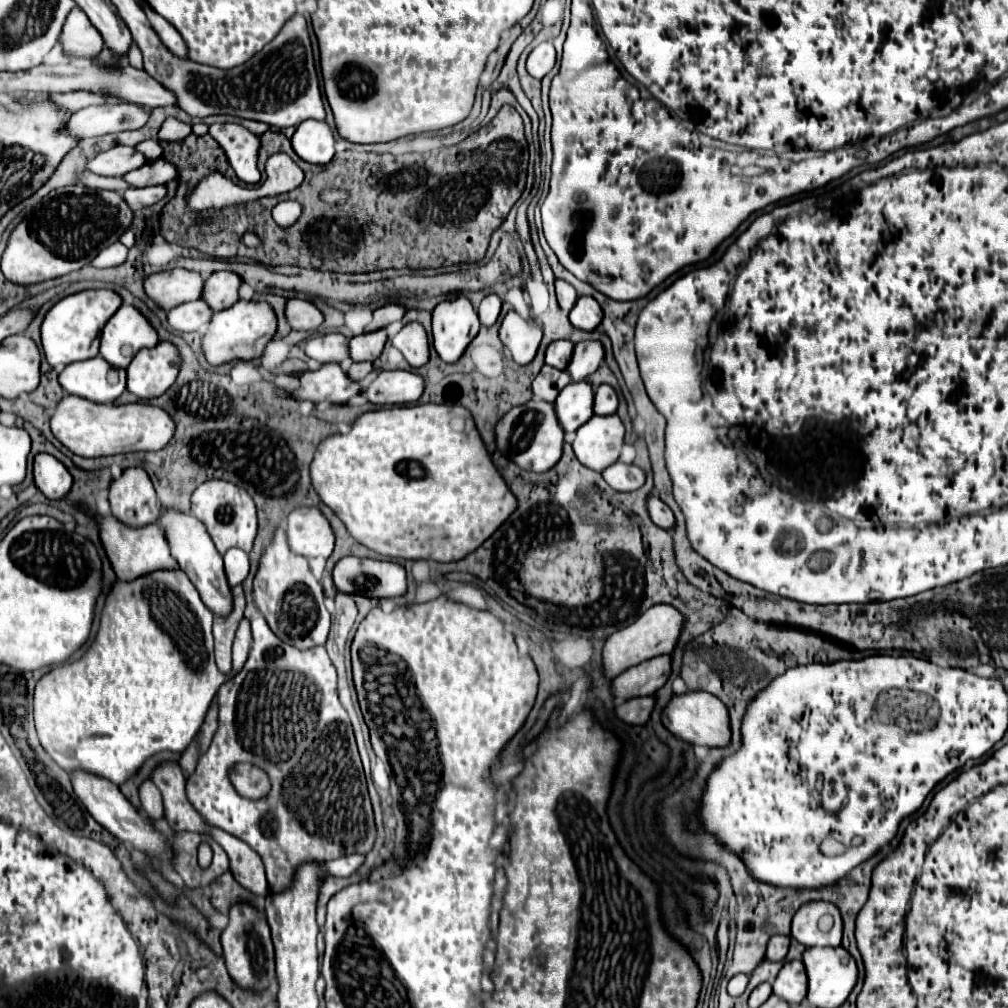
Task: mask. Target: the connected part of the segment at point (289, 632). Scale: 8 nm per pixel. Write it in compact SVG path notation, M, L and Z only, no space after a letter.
M283 528L275 532L273 542L261 556L261 564L253 580L253 594L257 608L265 616L269 628L285 644L295 646L299 650L309 650L327 642L329 612L323 604L323 588L311 574L307 558L301 558L289 550Z

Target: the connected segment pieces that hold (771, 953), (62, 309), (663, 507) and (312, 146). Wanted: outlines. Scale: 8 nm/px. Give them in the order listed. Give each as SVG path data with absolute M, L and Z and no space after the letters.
M773 936L767 946L767 960L781 962L789 950L789 938L787 936Z
M83 290L59 300L41 324L41 344L49 366L63 368L71 362L89 360L99 354L99 334L105 322L121 306L119 294L113 290Z
M649 494L649 498L647 498L647 510L649 510L651 520L653 520L657 526L661 526L661 528L665 528L665 530L671 530L671 528L673 528L673 524L675 524L673 512L671 512L669 506L667 506L661 498L657 498L655 494Z
M305 120L297 126L291 138L295 154L311 164L327 164L335 154L333 130L327 122Z

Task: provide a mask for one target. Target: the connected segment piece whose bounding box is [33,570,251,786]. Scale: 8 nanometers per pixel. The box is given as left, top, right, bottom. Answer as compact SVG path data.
M167 570L167 572L157 572L157 574L147 574L145 578L137 578L133 582L121 582L117 580L117 584L113 586L107 602L105 602L105 608L103 608L103 614L101 614L101 628L97 632L97 638L95 642L91 644L91 648L85 652L85 656L77 662L71 662L71 664L63 664L63 666L57 666L53 668L51 672L47 672L35 686L35 728L37 728L37 734L39 734L39 742L41 746L45 748L45 752L67 772L67 774L75 774L79 770L83 772L89 772L89 774L95 774L95 776L101 776L109 782L113 782L115 786L121 786L125 784L127 780L131 780L139 768L145 764L141 762L145 756L151 754L159 754L159 752L175 752L175 754L183 754L183 750L187 750L187 746L193 742L193 738L197 736L201 724L205 722L205 716L207 716L207 710L211 706L211 700L215 696L215 692L219 690L219 686L223 682L230 680L241 670L241 666L245 664L247 656L249 656L249 650L251 650L251 628L249 628L249 620L243 618L241 624L239 624L239 630L237 630L237 636L235 636L235 642L232 647L232 674L221 674L215 666L215 658L213 658L213 636L211 636L211 614L207 610L207 606L201 602L199 598L199 592L195 590L195 586L191 584L191 580L181 572L181 570Z

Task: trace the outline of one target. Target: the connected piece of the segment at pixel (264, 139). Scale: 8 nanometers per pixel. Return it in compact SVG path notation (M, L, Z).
M267 130L265 134L259 136L259 140L261 140L261 150L259 150L261 160L265 160L269 154L275 154L275 152L285 152L285 154L293 156L291 148L285 148L285 134L283 132Z

